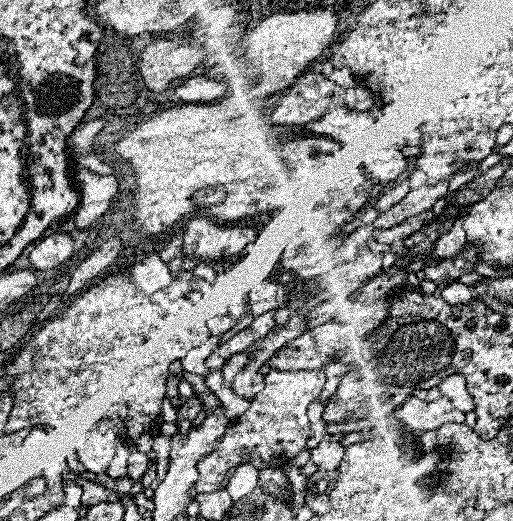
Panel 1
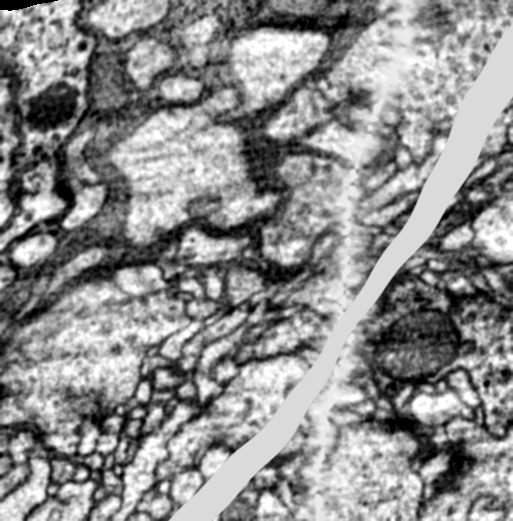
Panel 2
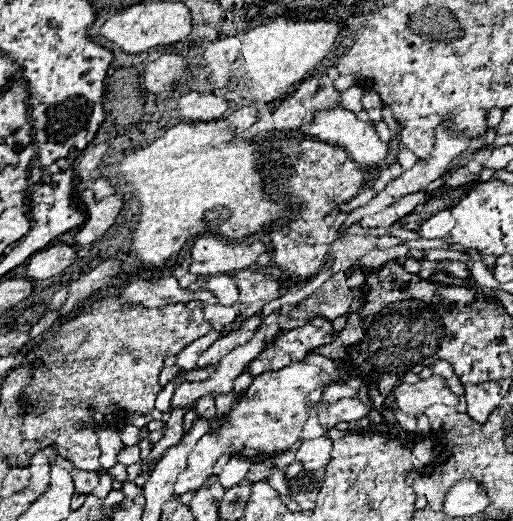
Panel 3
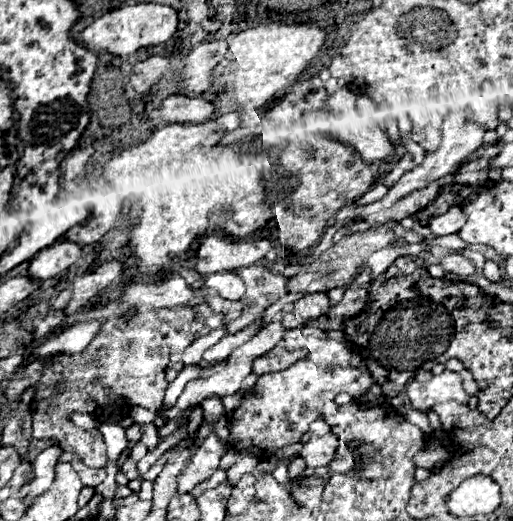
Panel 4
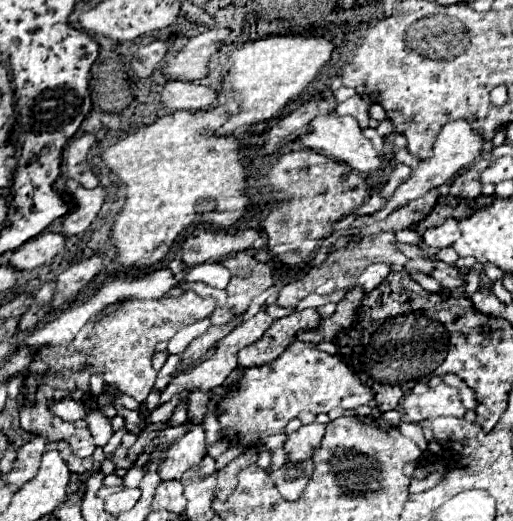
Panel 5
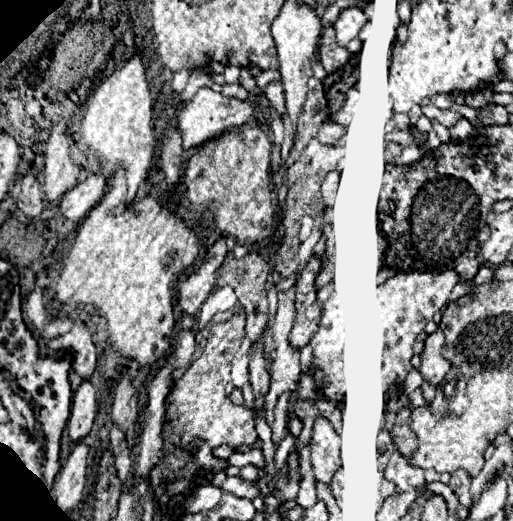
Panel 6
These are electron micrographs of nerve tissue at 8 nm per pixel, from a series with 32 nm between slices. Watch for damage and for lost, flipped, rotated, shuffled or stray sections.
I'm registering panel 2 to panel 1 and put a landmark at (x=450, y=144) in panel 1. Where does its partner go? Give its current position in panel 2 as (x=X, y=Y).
(x=433, y=123)

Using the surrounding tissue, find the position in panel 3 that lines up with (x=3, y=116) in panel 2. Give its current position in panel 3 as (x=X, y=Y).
(x=21, y=126)

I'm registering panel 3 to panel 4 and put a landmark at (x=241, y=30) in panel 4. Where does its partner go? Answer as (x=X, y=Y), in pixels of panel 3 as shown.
(x=248, y=28)

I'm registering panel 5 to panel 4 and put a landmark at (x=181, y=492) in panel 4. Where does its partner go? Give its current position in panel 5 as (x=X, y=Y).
(x=168, y=482)

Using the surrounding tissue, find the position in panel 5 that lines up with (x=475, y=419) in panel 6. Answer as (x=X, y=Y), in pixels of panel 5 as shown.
(x=287, y=514)

